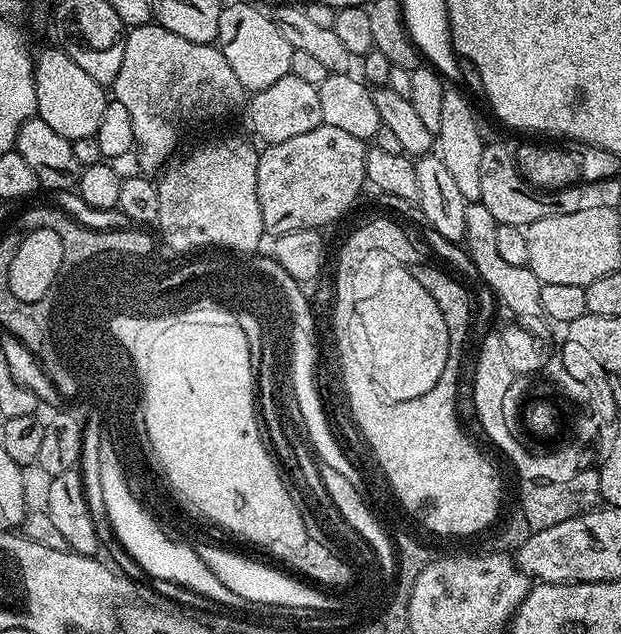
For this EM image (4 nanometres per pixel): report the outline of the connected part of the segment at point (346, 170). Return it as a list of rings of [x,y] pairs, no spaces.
[[[324,124],[313,127],[313,131],[305,131],[305,135],[285,139],[285,143],[267,145],[260,152],[257,163],[257,199],[261,203],[264,234],[277,238],[302,229],[322,230],[323,225],[337,220],[365,189],[367,151],[368,146],[357,139],[357,135],[348,135],[337,127]]]

